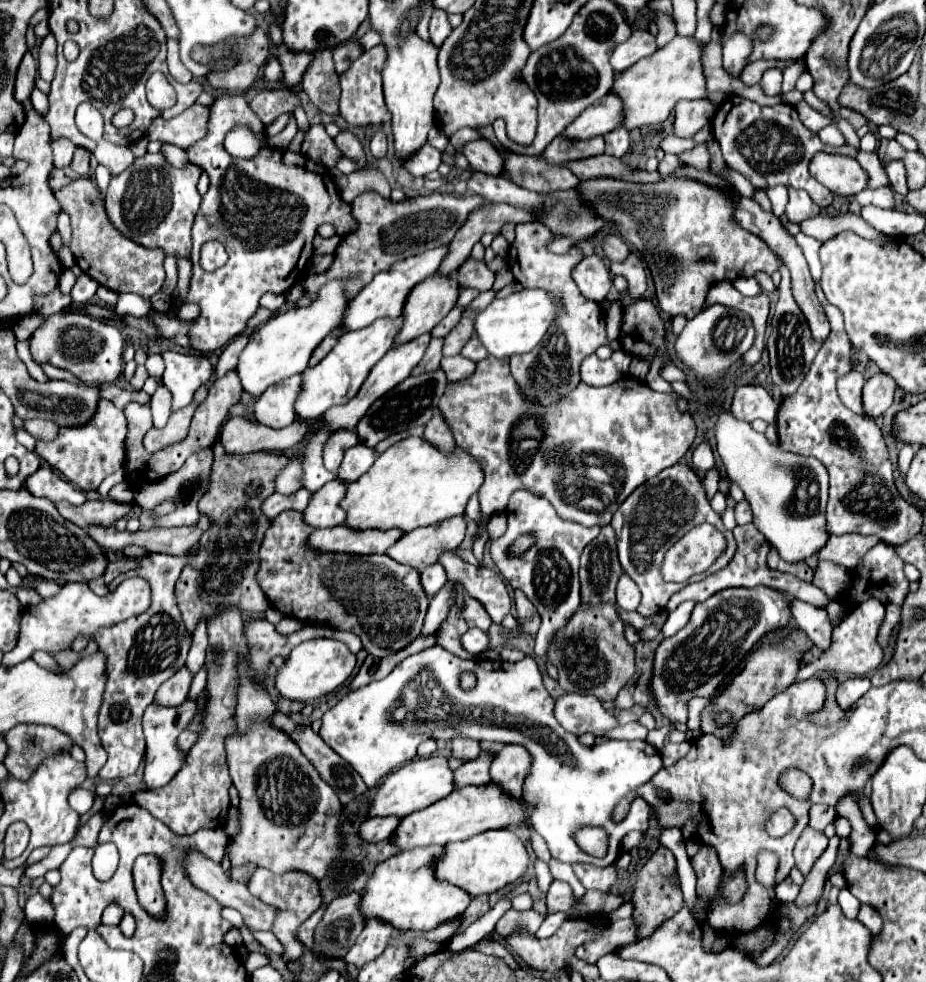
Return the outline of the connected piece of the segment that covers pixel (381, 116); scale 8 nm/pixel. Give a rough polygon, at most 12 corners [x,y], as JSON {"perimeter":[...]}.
{"perimeter":[[376,45],[340,75],[340,117],[350,125],[390,121]]}

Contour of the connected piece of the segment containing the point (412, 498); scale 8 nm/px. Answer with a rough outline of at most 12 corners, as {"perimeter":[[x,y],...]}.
{"perimeter":[[408,437],[348,485],[352,529],[462,515],[484,473]]}

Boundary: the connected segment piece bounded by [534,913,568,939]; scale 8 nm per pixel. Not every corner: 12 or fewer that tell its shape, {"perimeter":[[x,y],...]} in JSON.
{"perimeter":[[554,913],[544,919],[534,933],[536,939],[554,935],[566,919],[566,913]]}

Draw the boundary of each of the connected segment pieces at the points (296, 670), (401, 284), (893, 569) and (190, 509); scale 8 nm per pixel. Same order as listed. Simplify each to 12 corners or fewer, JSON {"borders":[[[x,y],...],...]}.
{"borders":[[[304,641],[276,677],[280,695],[308,703],[352,675],[342,641]],[[450,245],[396,261],[344,313],[348,331],[398,317]],[[888,543],[866,553],[846,601],[878,597],[886,623],[888,645],[909,592],[902,559]],[[212,449],[160,483],[134,493],[140,505],[174,501],[156,527],[196,525],[198,499],[210,487]]]}

